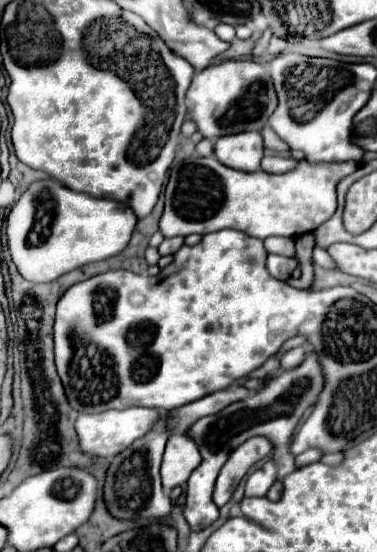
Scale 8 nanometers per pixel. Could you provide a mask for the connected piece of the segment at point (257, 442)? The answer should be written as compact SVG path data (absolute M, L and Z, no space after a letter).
M250 437L248 441L244 441L240 447L236 447L232 451L232 455L228 457L228 461L224 463L224 467L220 469L220 475L216 479L216 487L212 493L212 499L218 507L226 505L234 493L234 489L238 487L240 479L246 475L246 471L260 459L264 459L266 455L270 455L272 451L272 441L268 437Z

